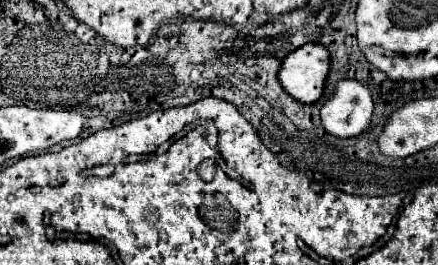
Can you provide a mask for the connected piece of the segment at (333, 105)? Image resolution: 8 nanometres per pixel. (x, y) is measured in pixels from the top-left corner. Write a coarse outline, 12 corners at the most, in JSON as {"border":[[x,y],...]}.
{"border":[[358,80],[336,82],[320,110],[336,136],[358,136],[374,104]]}

